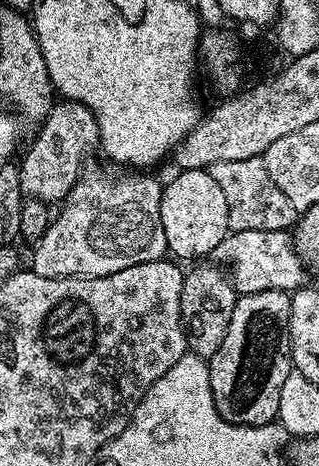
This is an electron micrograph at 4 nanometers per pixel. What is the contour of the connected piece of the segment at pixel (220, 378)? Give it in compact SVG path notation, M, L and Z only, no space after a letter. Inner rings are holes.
M266 290L236 297L233 317L229 320L229 332L225 332L221 348L217 348L217 352L209 359L209 384L213 388L213 400L217 404L217 412L225 420L238 426L265 426L278 419L281 388L293 373L289 344L290 311L291 294L286 290Z

